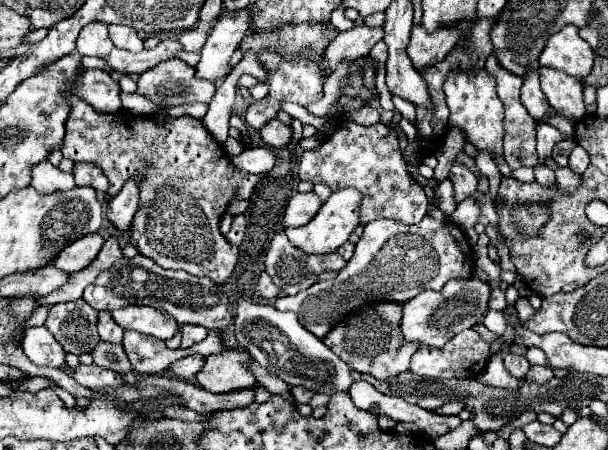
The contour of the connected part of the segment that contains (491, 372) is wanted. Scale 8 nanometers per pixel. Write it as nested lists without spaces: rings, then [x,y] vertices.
[[[497,353],[485,367],[485,371],[477,377],[479,381],[491,385],[491,387],[505,387],[509,391],[515,391],[521,385],[521,379],[515,379],[503,365],[501,353]]]

